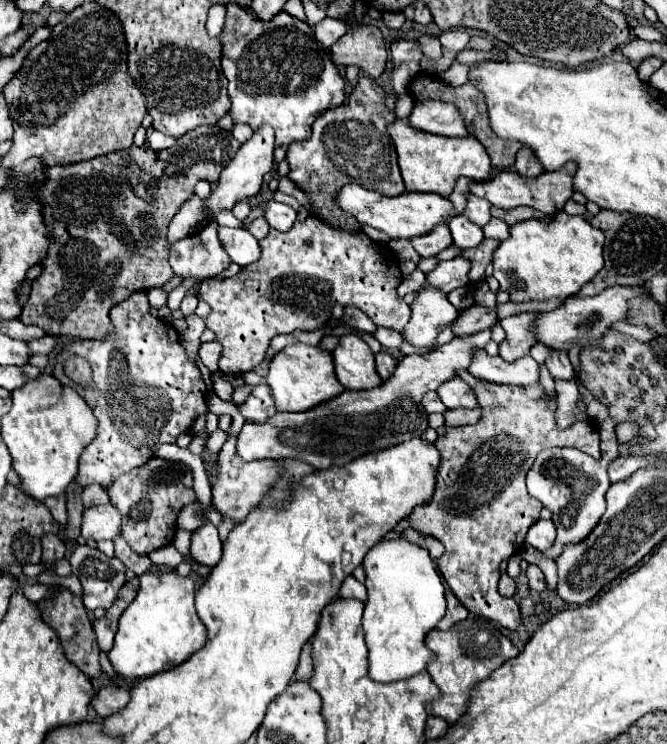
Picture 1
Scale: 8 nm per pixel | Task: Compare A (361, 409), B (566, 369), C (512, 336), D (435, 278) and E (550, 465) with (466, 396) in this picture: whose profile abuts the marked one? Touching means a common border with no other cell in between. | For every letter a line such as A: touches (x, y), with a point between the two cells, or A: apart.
A: touches (445, 381)
B: apart
C: apart
D: apart
E: apart

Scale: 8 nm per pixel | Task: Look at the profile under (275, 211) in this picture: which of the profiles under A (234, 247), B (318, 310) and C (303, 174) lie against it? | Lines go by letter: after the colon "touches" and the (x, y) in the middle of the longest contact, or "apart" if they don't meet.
A: apart
B: touches (282, 230)
C: apart

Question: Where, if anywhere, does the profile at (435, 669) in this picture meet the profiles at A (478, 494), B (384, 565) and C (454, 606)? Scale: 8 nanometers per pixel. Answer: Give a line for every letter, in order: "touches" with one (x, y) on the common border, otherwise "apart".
A: touches (488, 619)
B: touches (429, 648)
C: touches (453, 624)

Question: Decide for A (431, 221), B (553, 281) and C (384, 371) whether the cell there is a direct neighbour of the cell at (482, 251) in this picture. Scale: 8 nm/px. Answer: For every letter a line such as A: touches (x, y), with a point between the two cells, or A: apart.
A: apart
B: touches (494, 250)
C: apart

